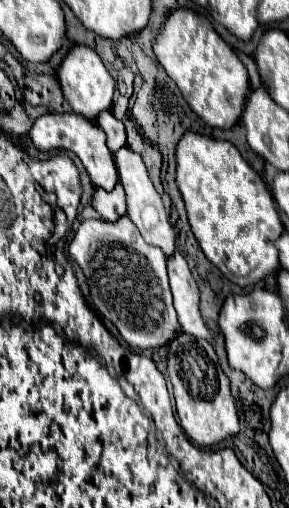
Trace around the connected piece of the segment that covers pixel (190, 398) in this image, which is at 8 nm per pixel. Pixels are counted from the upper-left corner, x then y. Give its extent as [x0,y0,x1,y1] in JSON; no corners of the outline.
[167,333,239,445]

